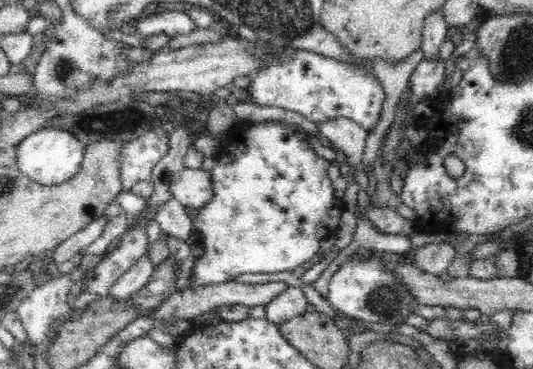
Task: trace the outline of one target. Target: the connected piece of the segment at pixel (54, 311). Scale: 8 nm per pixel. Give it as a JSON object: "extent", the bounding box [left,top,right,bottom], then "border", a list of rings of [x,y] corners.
{"extent":[18,268,72,346],"border":[[[63,268],[57,277],[38,287],[18,306],[24,329],[28,335],[28,344],[38,346],[50,333],[48,328],[70,312],[67,304],[68,293],[72,286],[70,268]]]}

